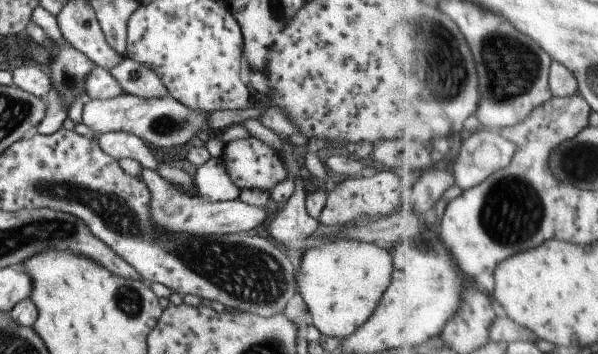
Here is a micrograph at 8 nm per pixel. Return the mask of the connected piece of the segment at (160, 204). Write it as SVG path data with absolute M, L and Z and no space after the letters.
M140 168L140 179L147 185L150 194L150 217L154 227L174 233L189 233L191 235L228 235L231 233L246 233L255 230L266 220L267 210L263 207L251 206L238 198L233 202L207 202L201 198L188 197L174 188L154 170Z

